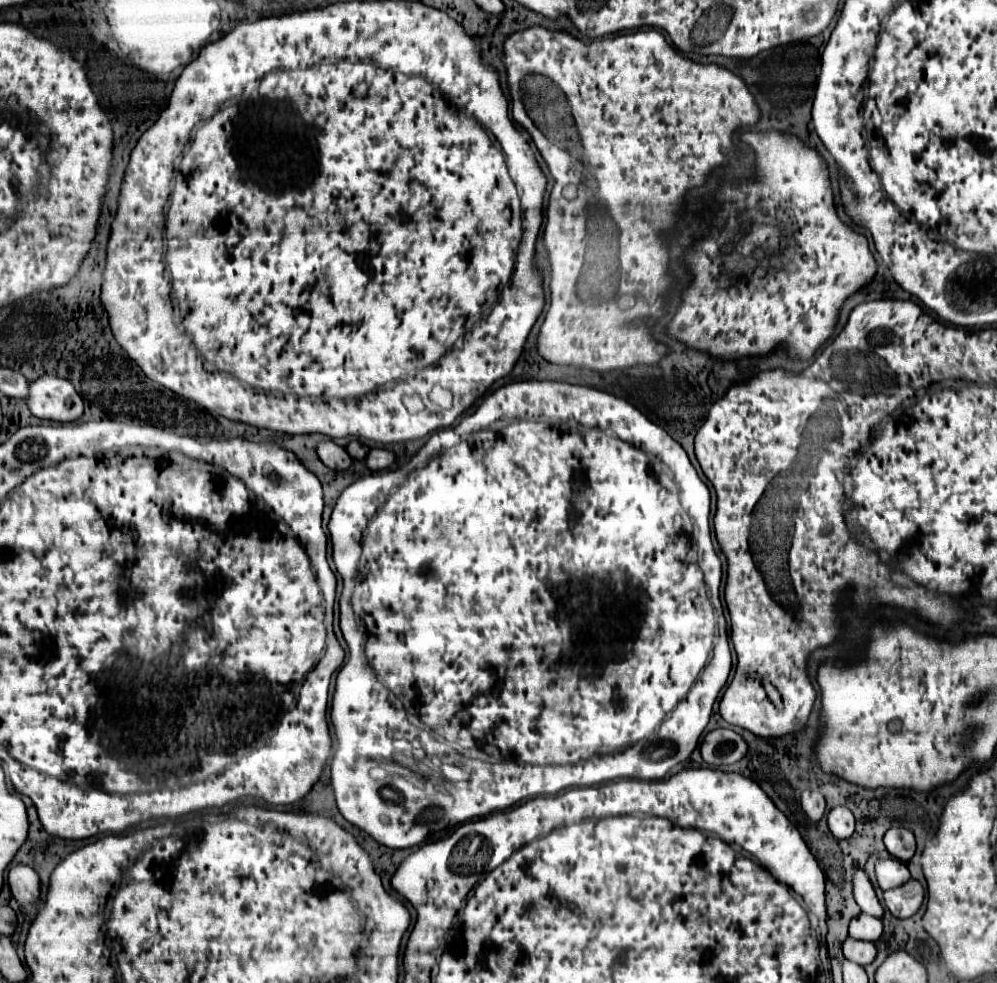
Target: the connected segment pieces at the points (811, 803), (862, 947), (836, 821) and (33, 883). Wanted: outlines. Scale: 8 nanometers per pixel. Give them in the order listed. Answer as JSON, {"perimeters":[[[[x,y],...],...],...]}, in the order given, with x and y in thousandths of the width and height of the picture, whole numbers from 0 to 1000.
{"perimeters":[[[[807,804],[803,808],[803,822],[815,836],[819,836],[827,828],[827,812],[825,812],[825,808],[817,806],[817,804]]],[[[852,952],[852,954],[846,956],[846,970],[848,970],[850,977],[856,977],[856,979],[868,983],[868,981],[872,981],[872,979],[878,977],[880,966],[878,966],[878,960],[876,958],[858,956],[858,954]]],[[[838,820],[829,828],[829,838],[831,844],[838,852],[852,852],[858,844],[858,832],[850,820]]],[[[27,879],[11,881],[9,885],[9,903],[19,920],[29,920],[39,914],[39,891]]]]}

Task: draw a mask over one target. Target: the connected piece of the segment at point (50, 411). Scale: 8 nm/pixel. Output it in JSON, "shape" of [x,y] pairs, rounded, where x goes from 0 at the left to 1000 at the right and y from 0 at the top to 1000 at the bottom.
{"shape":[[[43,380],[29,389],[25,411],[41,427],[73,429],[83,421],[83,407],[73,391],[55,380]]]}

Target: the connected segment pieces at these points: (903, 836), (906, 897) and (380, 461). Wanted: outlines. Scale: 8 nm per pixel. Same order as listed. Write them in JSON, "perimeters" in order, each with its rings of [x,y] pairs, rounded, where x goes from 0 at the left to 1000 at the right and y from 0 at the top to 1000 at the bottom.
{"perimeters":[[[[900,840],[900,842],[892,842],[888,848],[888,863],[892,865],[894,871],[898,871],[904,877],[914,875],[914,871],[918,869],[918,852],[916,846]]],[[[914,893],[906,901],[900,901],[896,905],[886,907],[886,918],[888,918],[888,924],[898,934],[912,934],[926,920],[926,911],[928,911],[926,901],[918,893]]],[[[374,456],[374,458],[370,458],[370,462],[368,462],[368,466],[366,466],[364,470],[366,470],[366,474],[368,474],[370,478],[384,478],[384,476],[388,476],[394,468],[396,468],[394,460],[390,460],[390,458],[386,458],[386,456]]]]}

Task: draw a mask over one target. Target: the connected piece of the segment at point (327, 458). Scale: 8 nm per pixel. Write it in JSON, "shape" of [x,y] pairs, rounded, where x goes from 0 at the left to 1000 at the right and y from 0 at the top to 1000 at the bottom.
{"shape":[[[332,448],[320,450],[318,452],[318,464],[322,466],[322,470],[334,478],[346,478],[352,472],[352,464],[348,462],[346,456],[338,454]]]}

